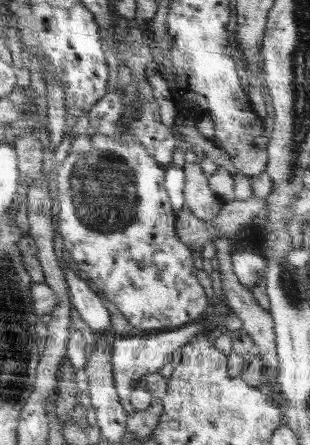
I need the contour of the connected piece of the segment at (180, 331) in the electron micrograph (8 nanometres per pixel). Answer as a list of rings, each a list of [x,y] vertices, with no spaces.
[[[201,319],[200,322],[192,322],[192,324],[186,326],[179,326],[176,330],[153,332],[134,337],[113,337],[113,351],[111,356],[113,379],[117,395],[119,396],[119,401],[124,407],[127,415],[134,414],[136,411],[131,405],[130,395],[135,387],[139,385],[140,378],[150,372],[159,372],[162,366],[168,364],[168,362],[172,360],[172,352],[177,348],[182,348],[200,331],[206,332],[206,329],[203,328],[204,319]]]

